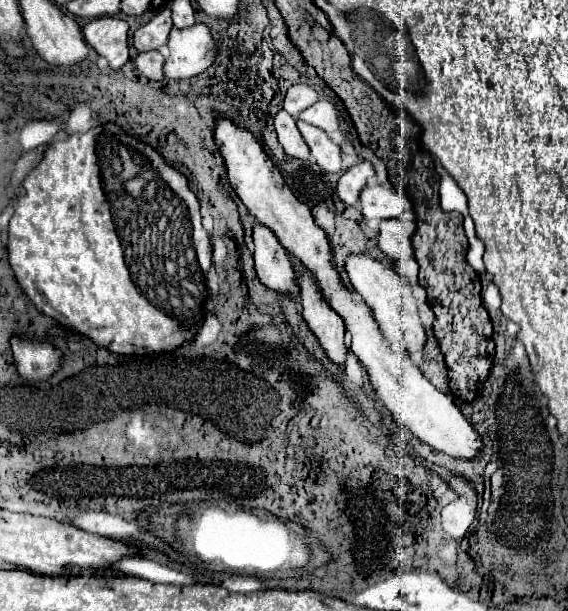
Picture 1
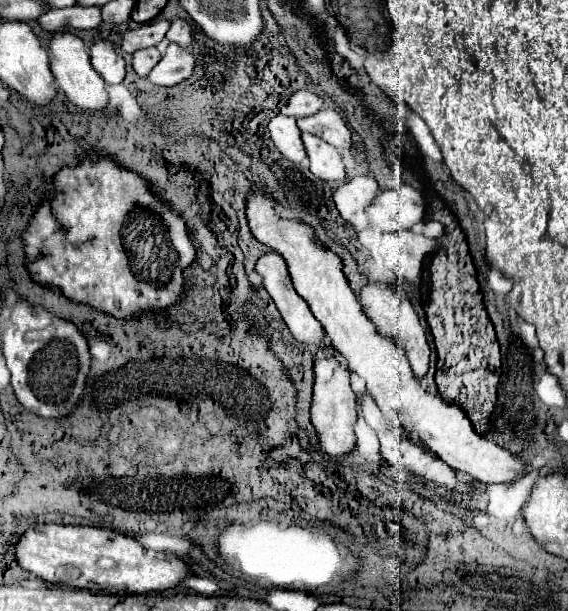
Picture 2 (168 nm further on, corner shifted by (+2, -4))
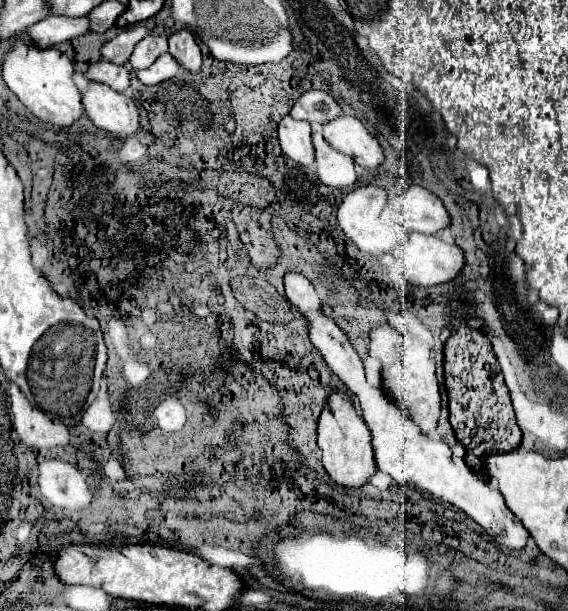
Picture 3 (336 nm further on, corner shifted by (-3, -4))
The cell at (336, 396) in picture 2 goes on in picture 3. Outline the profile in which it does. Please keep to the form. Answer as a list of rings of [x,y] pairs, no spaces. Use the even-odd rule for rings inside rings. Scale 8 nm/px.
[[[334,388],[332,394],[326,398],[324,410],[318,418],[318,448],[322,454],[322,466],[330,474],[330,478],[346,488],[362,486],[368,476],[376,470],[374,454],[372,454],[372,436],[370,428],[366,426],[364,418],[356,412],[352,398],[340,390]]]

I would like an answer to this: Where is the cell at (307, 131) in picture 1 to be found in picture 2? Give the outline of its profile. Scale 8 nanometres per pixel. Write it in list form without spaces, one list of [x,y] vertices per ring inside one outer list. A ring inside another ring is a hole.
[[[303,132],[301,138],[305,144],[307,156],[311,160],[311,172],[325,182],[343,182],[347,174],[345,174],[345,166],[339,150],[309,132]]]

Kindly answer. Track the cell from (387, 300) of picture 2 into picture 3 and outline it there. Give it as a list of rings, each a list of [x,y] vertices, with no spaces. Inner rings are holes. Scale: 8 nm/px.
[[[378,324],[370,330],[370,354],[382,362],[382,384],[394,402],[408,410],[410,418],[422,428],[432,432],[440,414],[440,388],[436,380],[436,366],[430,356],[430,346],[418,338],[400,334],[388,324]]]

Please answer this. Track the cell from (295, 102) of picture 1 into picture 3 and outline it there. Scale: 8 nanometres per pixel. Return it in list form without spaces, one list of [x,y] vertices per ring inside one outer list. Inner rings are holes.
[[[310,90],[310,92],[304,92],[292,106],[290,110],[290,116],[292,118],[298,118],[298,120],[306,120],[310,122],[312,126],[318,126],[318,124],[324,124],[324,122],[330,122],[334,120],[336,116],[340,116],[342,110],[340,106],[336,104],[336,100],[322,92],[322,90]]]

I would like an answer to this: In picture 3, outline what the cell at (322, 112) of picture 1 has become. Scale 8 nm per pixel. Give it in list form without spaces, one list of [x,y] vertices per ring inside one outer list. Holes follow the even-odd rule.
[[[338,116],[322,126],[324,140],[338,152],[348,154],[364,168],[378,168],[384,162],[384,152],[376,138],[372,138],[362,122],[354,116]]]

